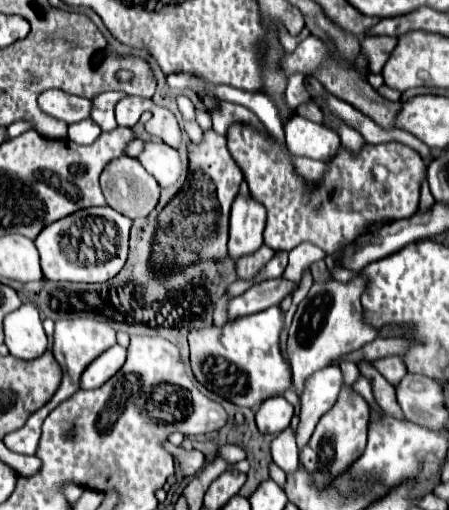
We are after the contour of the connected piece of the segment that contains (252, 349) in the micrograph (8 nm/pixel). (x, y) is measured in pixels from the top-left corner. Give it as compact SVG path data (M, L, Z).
M278 305L236 321L228 321L222 327L210 325L200 331L190 331L188 343L192 371L200 383L230 403L256 409L262 401L282 395L292 385L292 367L280 347L282 331L284 313Z

